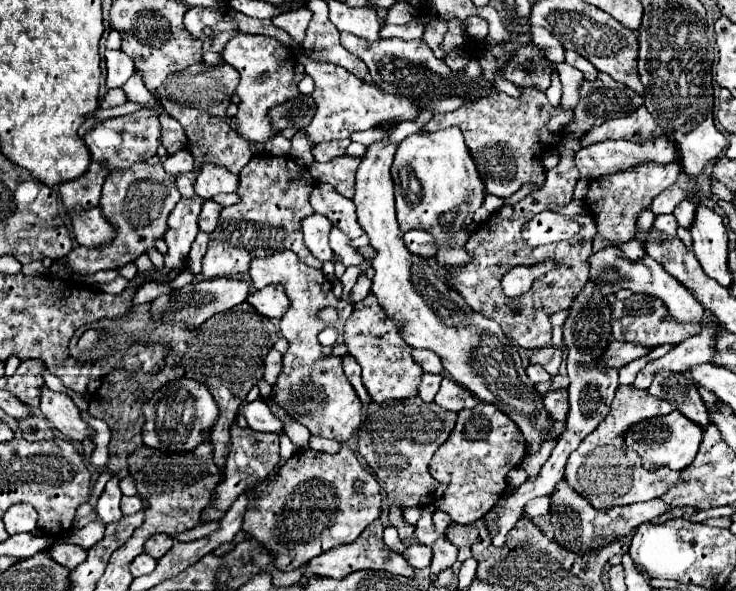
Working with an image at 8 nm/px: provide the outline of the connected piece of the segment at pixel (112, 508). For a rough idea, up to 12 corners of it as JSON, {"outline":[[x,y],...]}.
{"outline":[[111,477],[97,501],[103,523],[123,517],[119,477]]}

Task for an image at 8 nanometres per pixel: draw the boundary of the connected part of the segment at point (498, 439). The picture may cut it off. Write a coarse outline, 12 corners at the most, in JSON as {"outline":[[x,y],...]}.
{"outline":[[491,403],[459,411],[429,471],[455,523],[489,513],[527,455]]}

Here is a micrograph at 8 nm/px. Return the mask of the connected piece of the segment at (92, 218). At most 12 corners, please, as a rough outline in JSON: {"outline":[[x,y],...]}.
{"outline":[[99,207],[67,211],[79,245],[113,241],[113,225]]}

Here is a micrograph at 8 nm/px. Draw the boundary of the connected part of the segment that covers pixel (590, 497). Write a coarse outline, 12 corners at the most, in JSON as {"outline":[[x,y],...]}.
{"outline":[[633,385],[569,455],[567,483],[595,509],[665,495],[681,473],[643,469],[623,435],[673,411]]}

